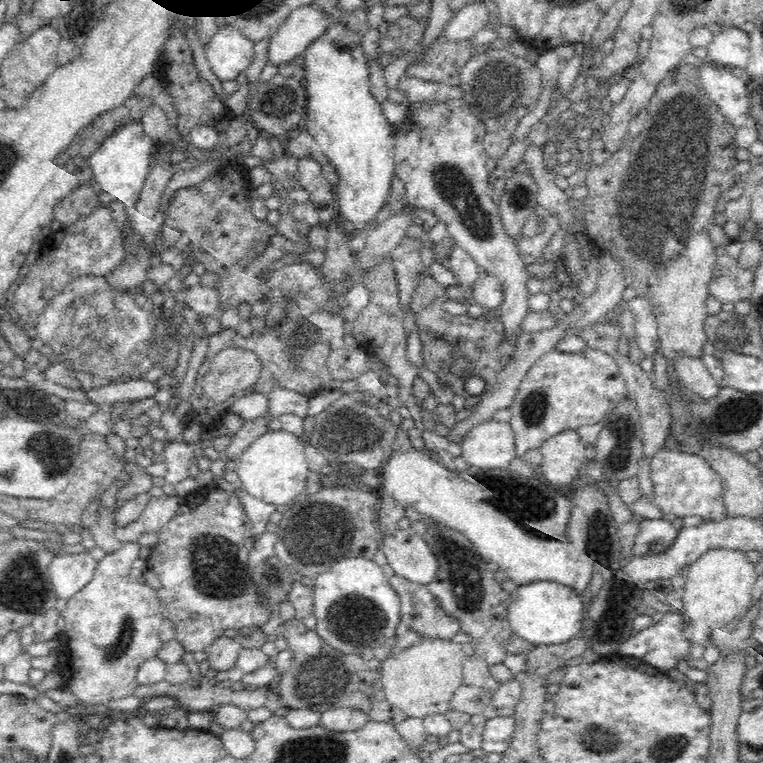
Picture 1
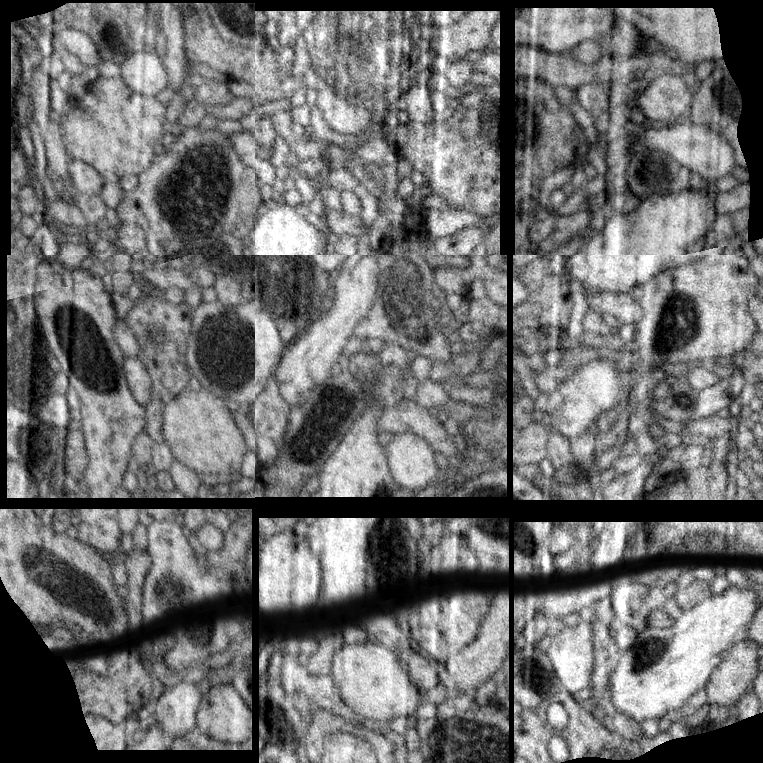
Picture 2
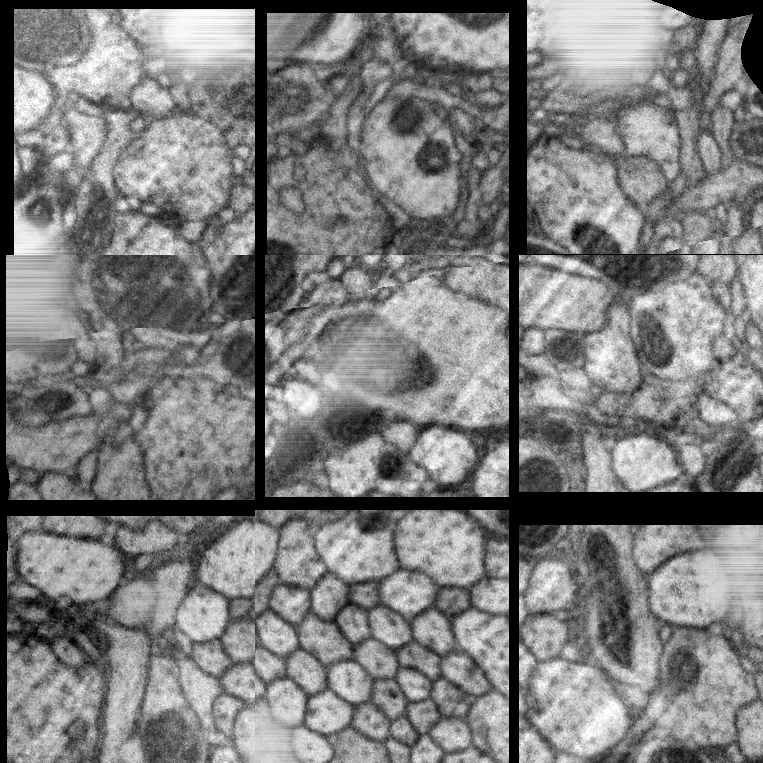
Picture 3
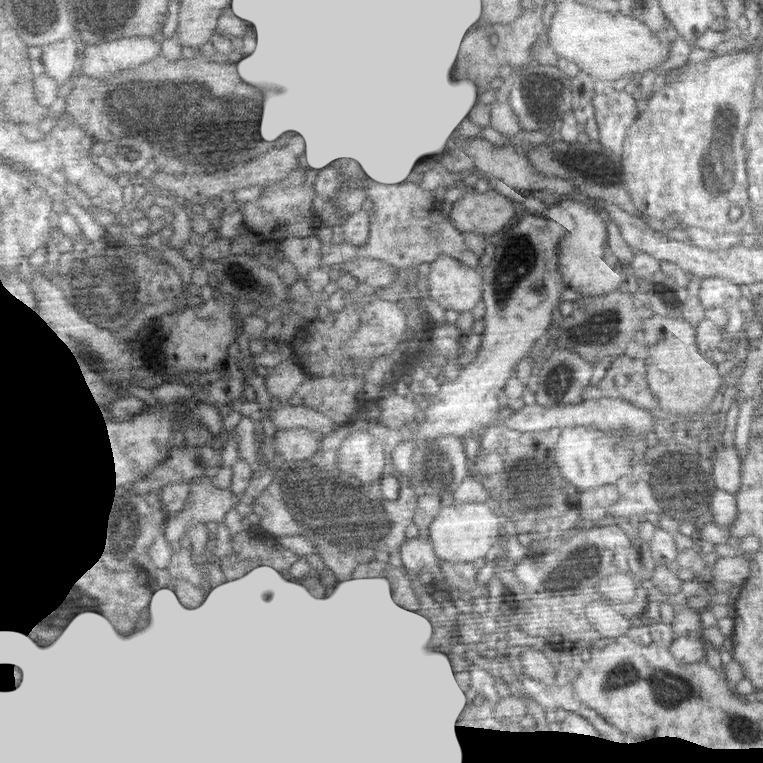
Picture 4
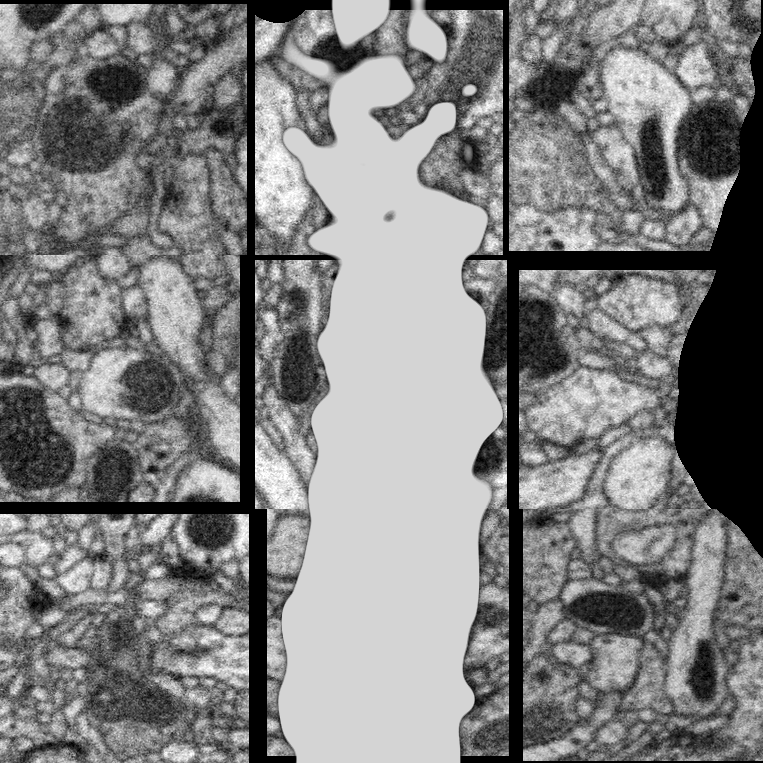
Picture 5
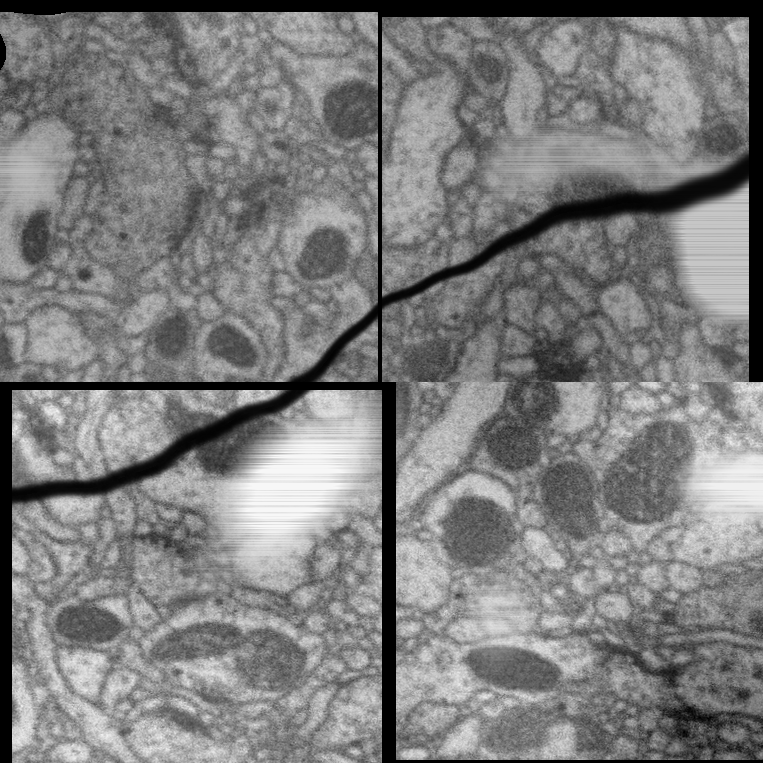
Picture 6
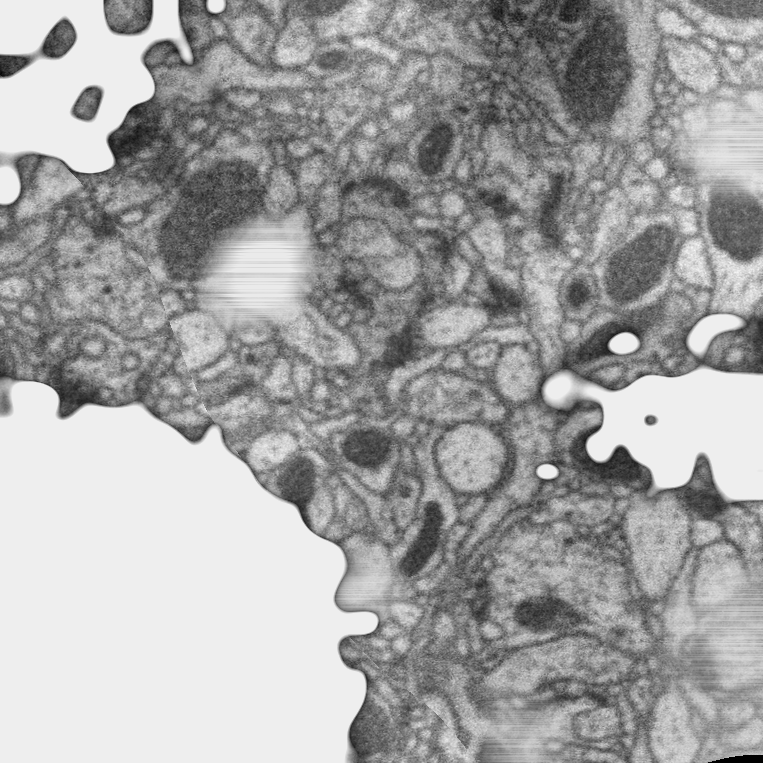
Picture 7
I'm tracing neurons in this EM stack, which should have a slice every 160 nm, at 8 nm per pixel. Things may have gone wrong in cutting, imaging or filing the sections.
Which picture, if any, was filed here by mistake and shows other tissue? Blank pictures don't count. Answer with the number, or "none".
3

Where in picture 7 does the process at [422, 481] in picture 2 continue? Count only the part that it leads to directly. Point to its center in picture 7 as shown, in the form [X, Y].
[449, 329]

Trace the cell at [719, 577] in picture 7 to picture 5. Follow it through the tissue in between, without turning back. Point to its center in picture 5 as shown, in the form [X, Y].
[616, 659]

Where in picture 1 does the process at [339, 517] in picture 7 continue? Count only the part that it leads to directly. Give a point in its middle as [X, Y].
[421, 609]

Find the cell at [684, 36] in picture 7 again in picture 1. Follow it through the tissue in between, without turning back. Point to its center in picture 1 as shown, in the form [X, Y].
[727, 88]

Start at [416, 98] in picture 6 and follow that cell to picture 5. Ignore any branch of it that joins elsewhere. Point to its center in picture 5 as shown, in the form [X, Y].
[279, 163]

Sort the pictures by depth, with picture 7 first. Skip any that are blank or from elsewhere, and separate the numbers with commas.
7, 4, 1, 2, 6, 5

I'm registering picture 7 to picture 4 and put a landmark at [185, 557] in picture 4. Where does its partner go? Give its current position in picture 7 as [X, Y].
[169, 73]

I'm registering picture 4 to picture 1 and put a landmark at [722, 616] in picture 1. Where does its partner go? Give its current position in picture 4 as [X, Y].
[609, 26]

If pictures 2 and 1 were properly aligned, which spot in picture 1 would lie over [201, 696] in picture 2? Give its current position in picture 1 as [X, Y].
[732, 759]

